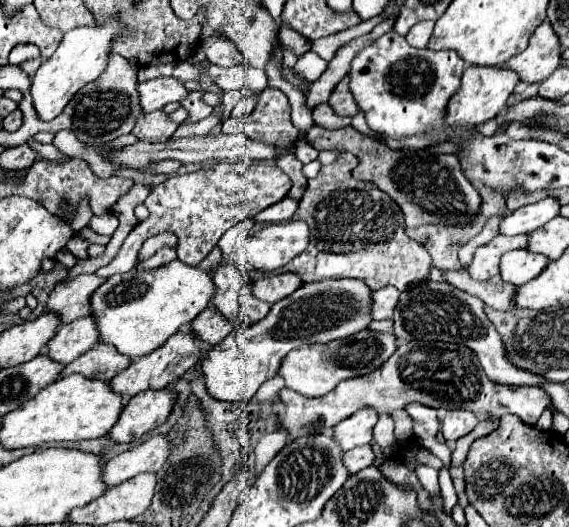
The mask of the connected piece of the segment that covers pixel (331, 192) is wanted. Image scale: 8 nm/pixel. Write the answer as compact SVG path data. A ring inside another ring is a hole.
M341 154L333 164L323 166L315 180L309 180L307 190L303 198L299 200L299 210L293 216L293 220L303 220L309 224L311 228L309 248L303 254L299 254L299 258L293 258L287 266L279 268L275 274L295 272L299 274L301 282L319 282L325 278L357 278L357 280L367 282L371 292L385 288L385 286L407 290L411 284L427 278L429 268L431 268L431 256L425 246L405 236L403 212L391 198L387 198L387 194L383 194L373 184L353 180L351 176L353 166L355 166L355 158L351 154ZM319 204L321 204L321 222L317 222L315 218Z

